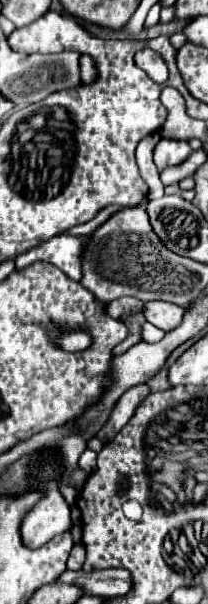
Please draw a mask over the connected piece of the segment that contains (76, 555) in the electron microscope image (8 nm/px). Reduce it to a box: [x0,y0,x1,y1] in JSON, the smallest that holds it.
[67,544,86,571]

